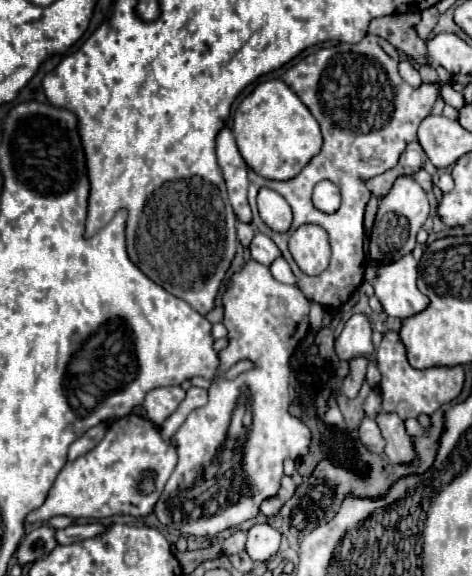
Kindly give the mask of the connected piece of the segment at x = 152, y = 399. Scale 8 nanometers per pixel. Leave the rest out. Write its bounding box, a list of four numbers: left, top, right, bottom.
[144,387,186,425]

